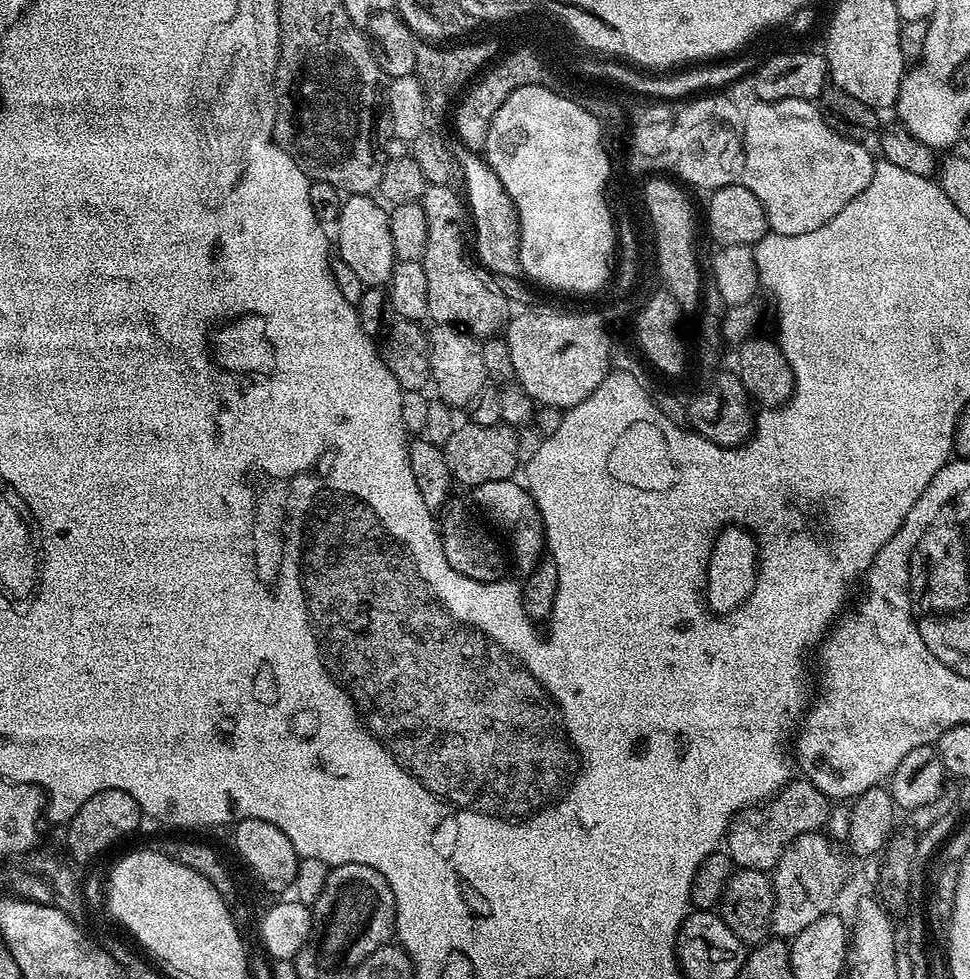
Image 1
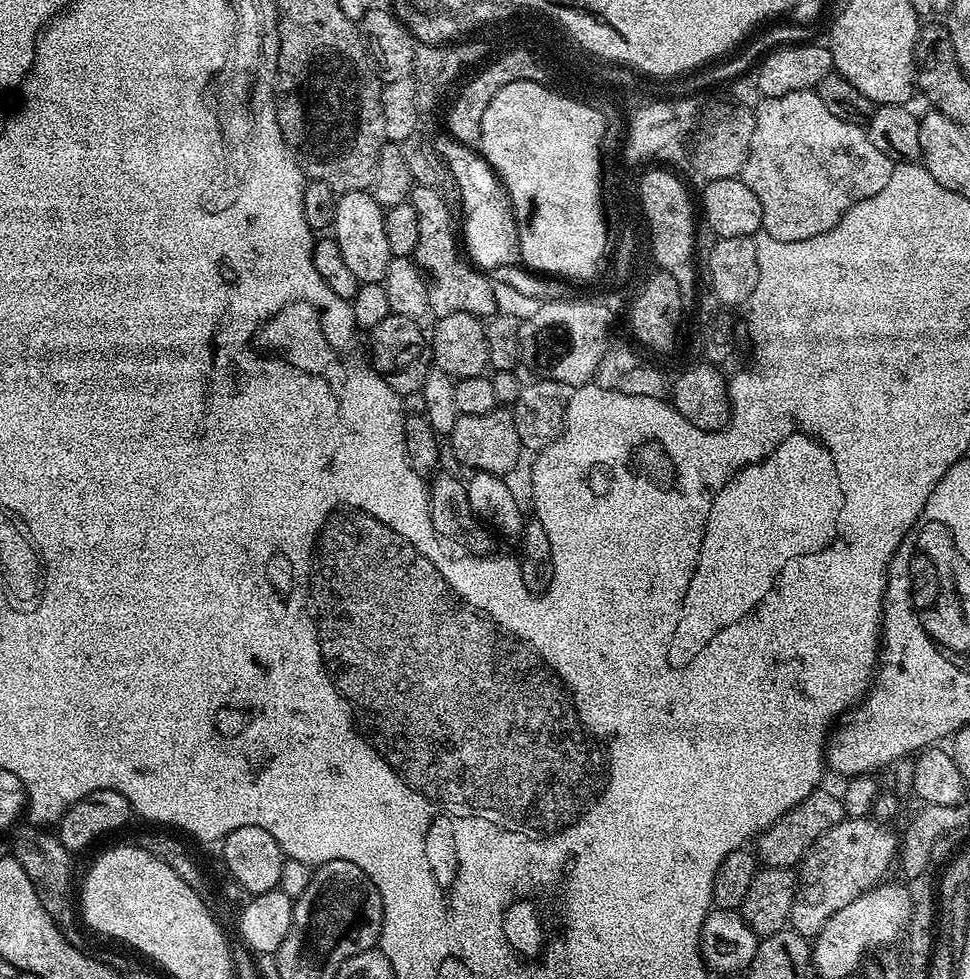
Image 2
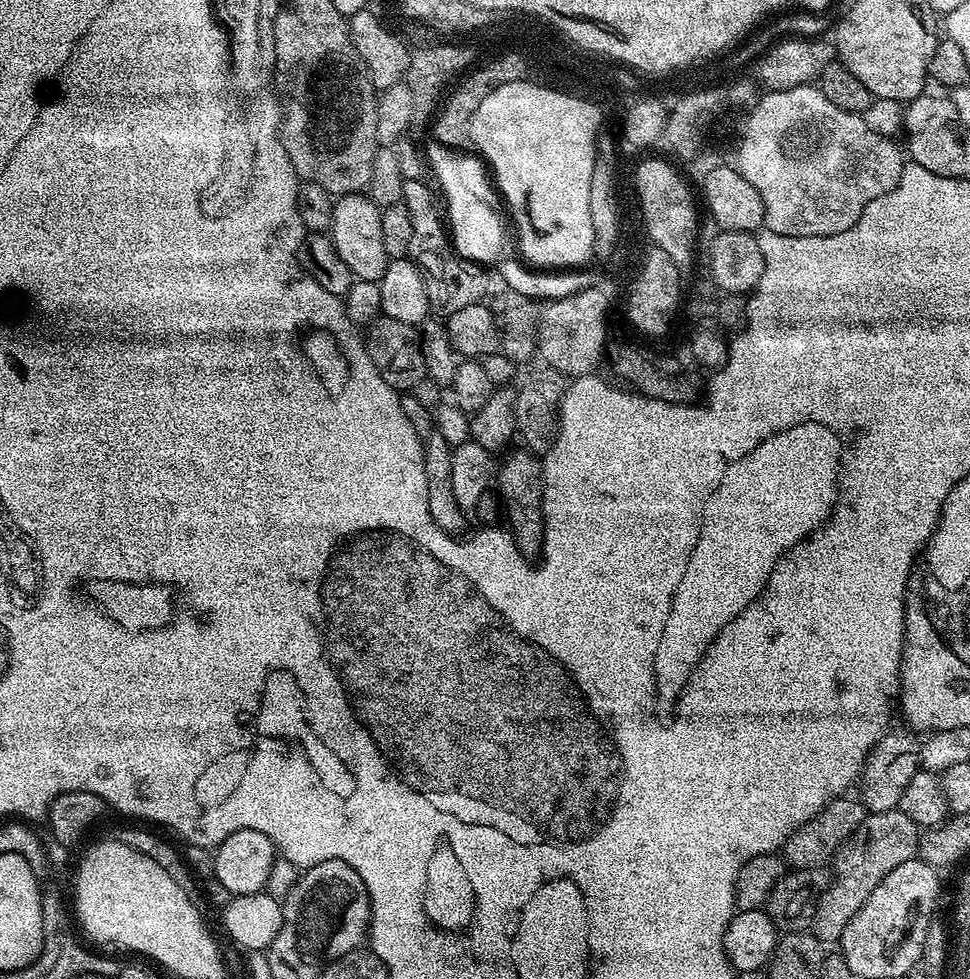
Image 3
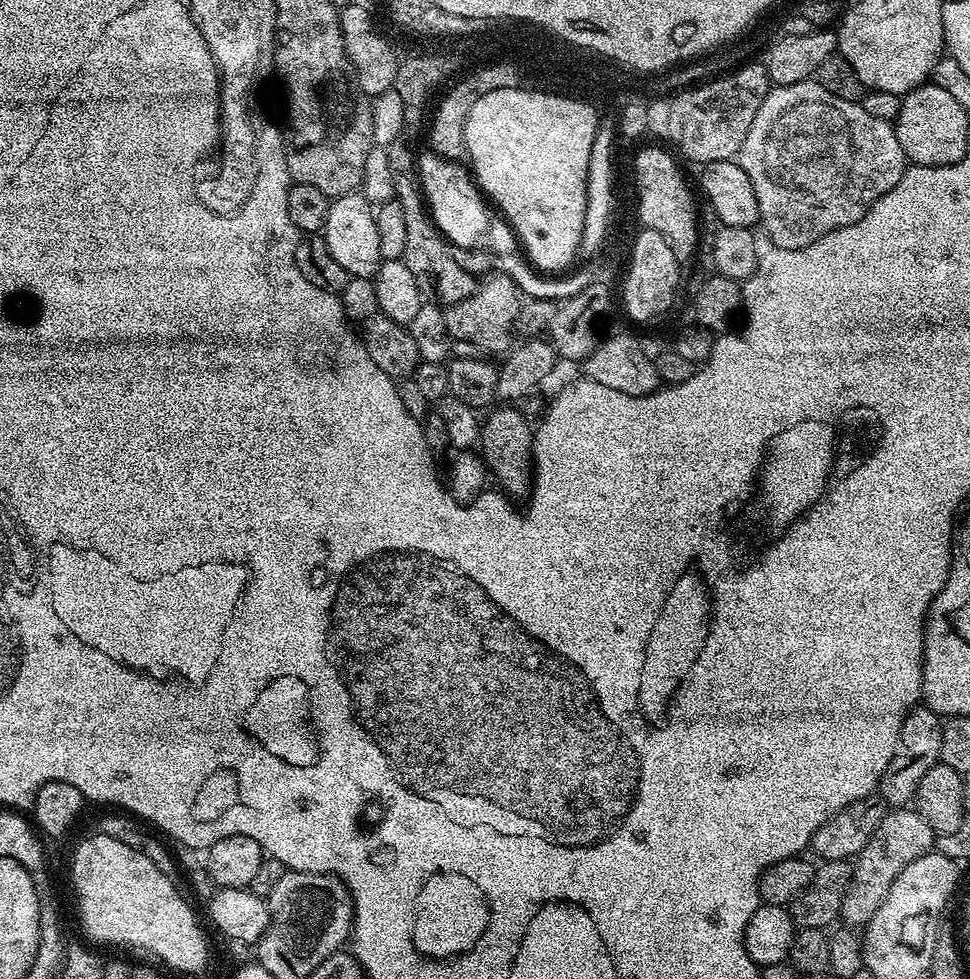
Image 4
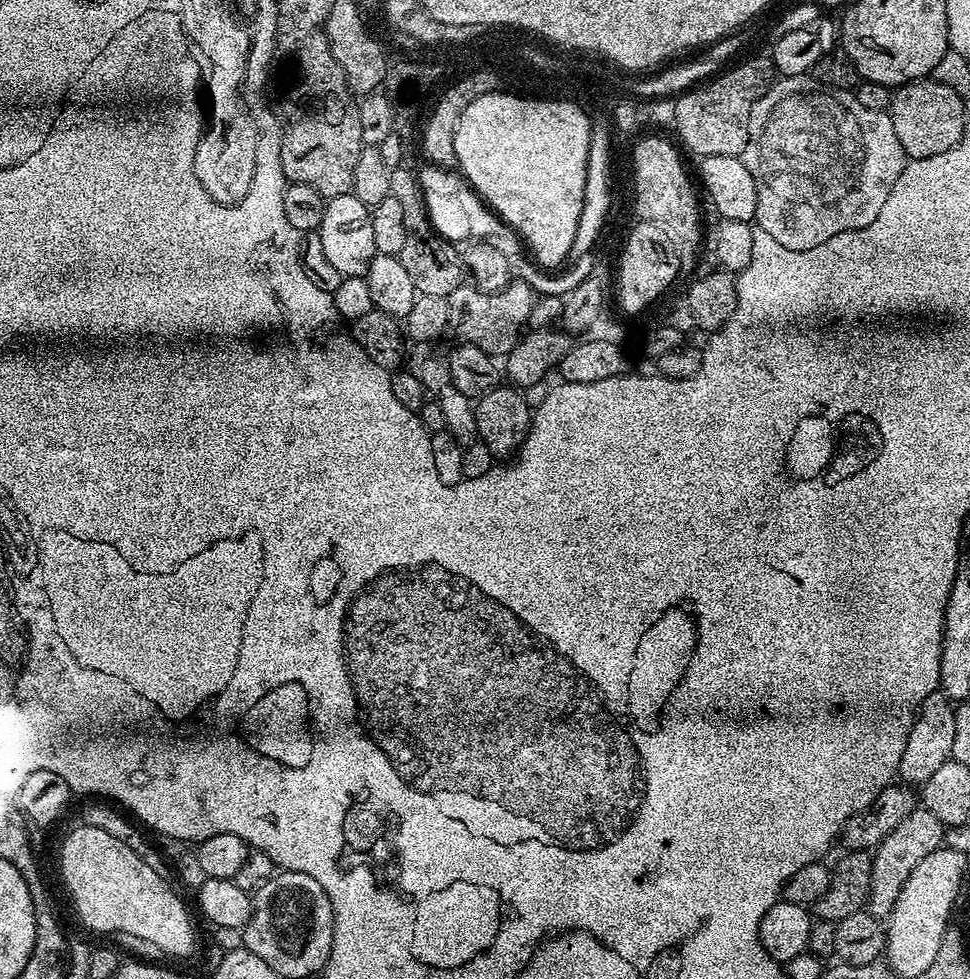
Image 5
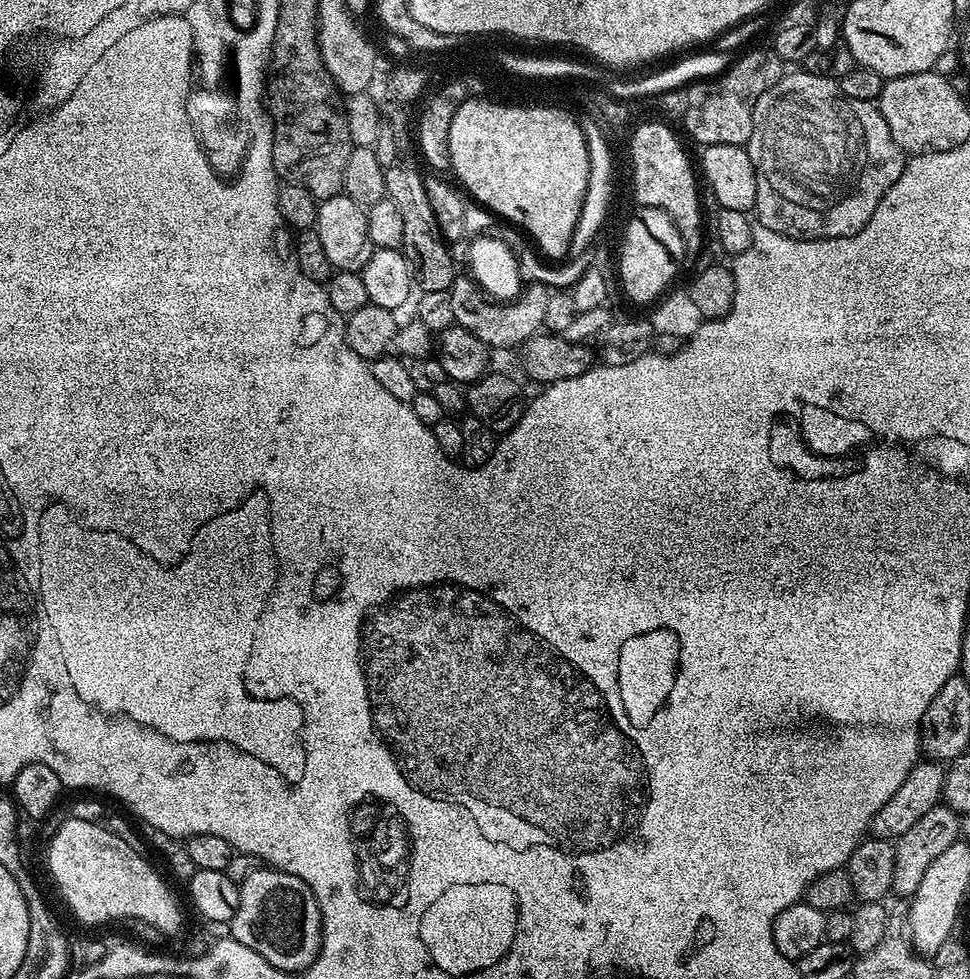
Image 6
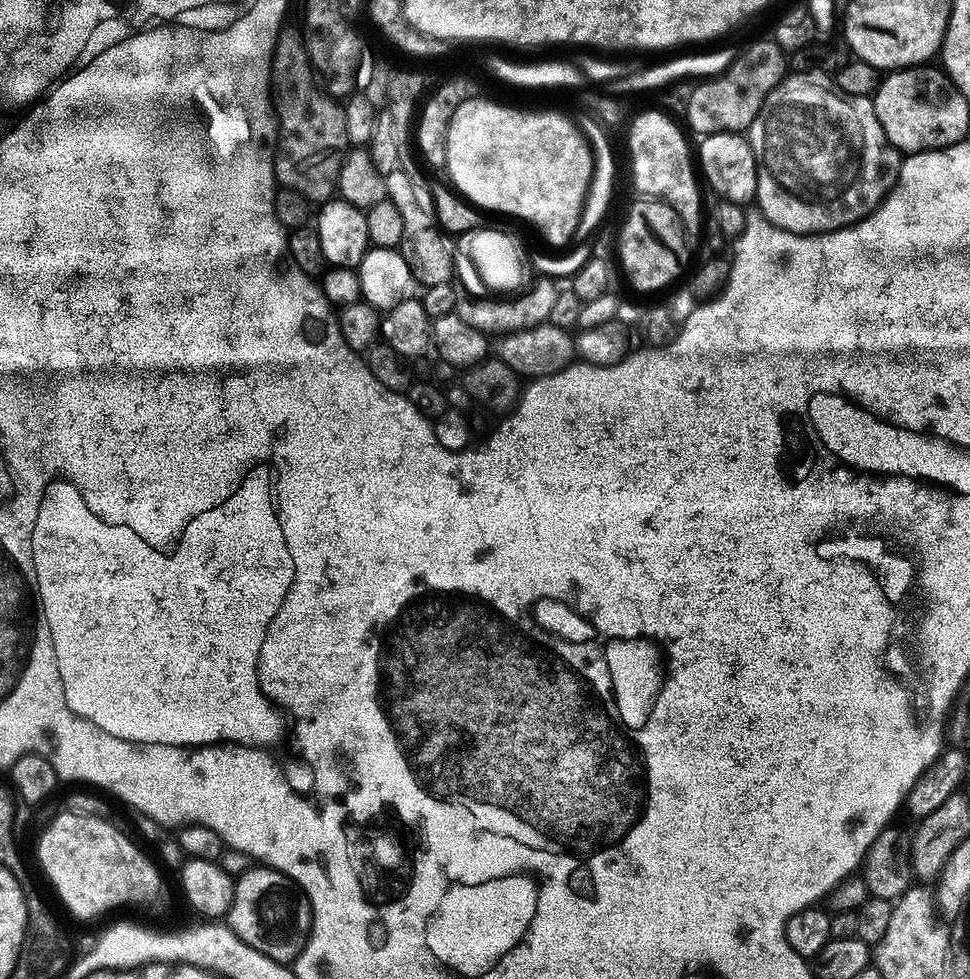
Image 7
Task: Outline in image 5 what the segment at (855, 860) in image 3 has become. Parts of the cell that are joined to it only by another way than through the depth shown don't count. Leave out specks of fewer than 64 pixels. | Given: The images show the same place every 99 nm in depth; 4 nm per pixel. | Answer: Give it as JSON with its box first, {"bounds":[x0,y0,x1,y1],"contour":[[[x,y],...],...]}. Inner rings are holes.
{"bounds":[867,806,945,918],"contour":[[[918,806],[886,838],[874,849],[872,856],[872,891],[868,893],[867,911],[877,918],[887,917],[896,904],[898,894],[902,894],[902,886],[906,886],[906,878],[926,858],[926,854],[934,854],[944,844],[945,824],[939,821],[932,812]]]}

